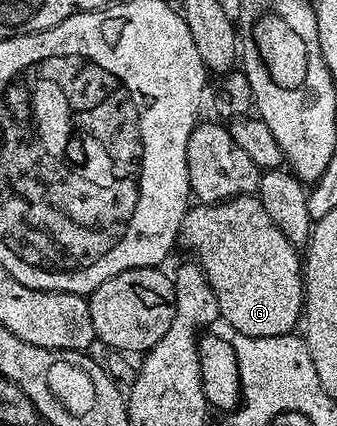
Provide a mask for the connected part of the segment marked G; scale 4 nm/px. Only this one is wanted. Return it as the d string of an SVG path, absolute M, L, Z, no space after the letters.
M246 196L194 205L185 212L179 238L193 249L192 257L207 276L211 288L215 288L221 318L230 326L230 331L243 336L283 336L298 329L305 309L303 258L298 247L291 245L287 236L279 232L275 220L267 216L267 208L263 208L260 198Z

